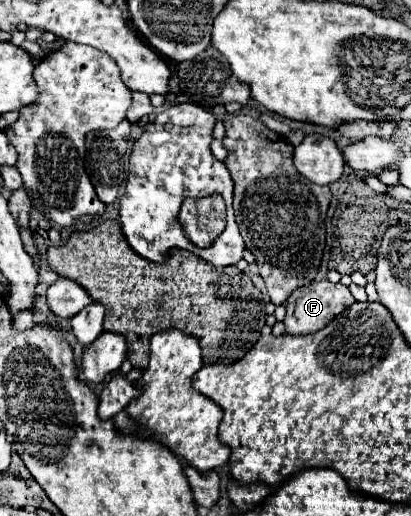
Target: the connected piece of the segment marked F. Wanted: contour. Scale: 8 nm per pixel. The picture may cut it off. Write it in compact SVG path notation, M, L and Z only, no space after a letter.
M312 281L310 285L296 289L290 295L290 301L286 301L286 333L288 335L310 335L316 333L320 329L324 329L336 315L340 315L342 311L346 311L350 305L354 305L356 299L352 297L350 289L344 287L342 283L332 285L330 281Z

